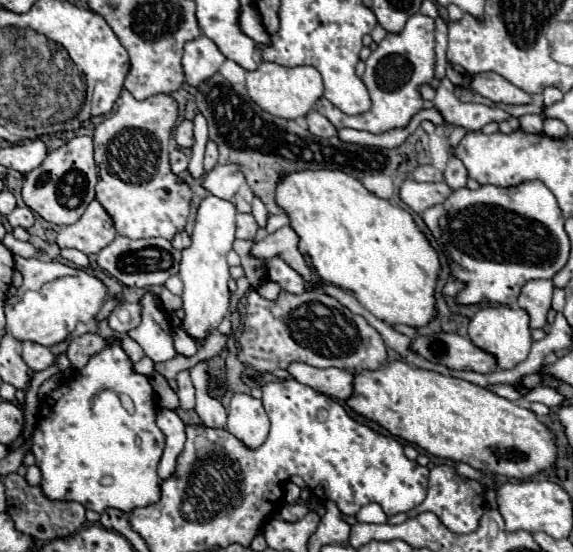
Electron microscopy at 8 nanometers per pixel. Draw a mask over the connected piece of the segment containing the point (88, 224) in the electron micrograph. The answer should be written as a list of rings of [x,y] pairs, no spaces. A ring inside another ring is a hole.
[[[94,199],[88,205],[86,213],[76,223],[64,227],[58,233],[56,243],[62,249],[74,247],[86,255],[92,255],[92,253],[98,253],[100,249],[104,249],[114,237],[116,237],[116,229],[114,229],[112,217]]]

